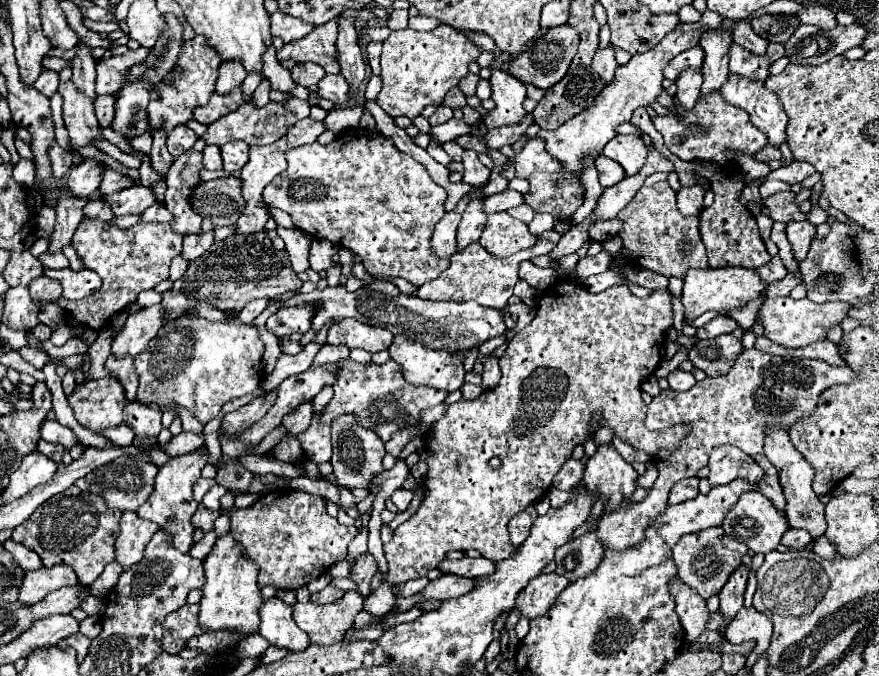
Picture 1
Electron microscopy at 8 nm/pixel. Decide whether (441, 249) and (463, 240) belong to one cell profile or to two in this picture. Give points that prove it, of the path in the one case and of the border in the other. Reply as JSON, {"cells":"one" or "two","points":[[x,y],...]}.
{"cells":"two","points":[[457,251],[457,229],[460,220],[464,215],[468,202],[471,199],[477,197],[485,197]]}

